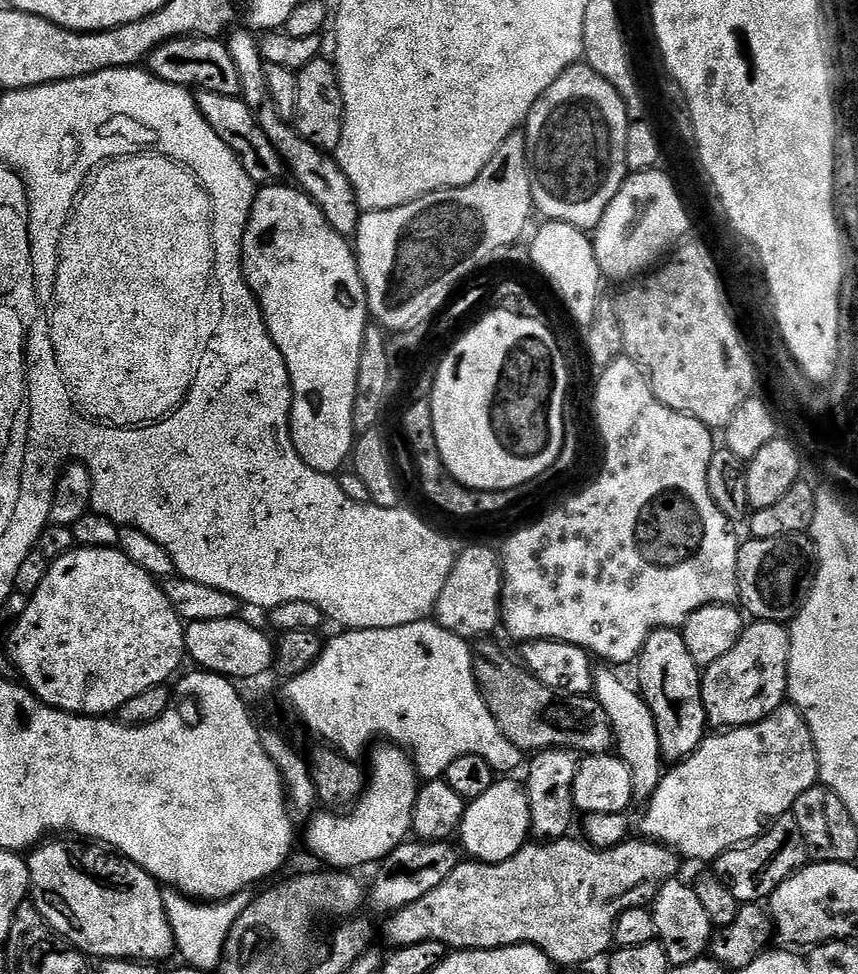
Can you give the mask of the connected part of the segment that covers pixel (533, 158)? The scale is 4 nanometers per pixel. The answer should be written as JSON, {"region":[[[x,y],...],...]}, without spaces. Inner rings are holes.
{"region":[[[588,63],[571,64],[556,79],[554,86],[538,98],[522,128],[524,141],[528,144],[528,169],[535,211],[539,215],[541,212],[548,220],[560,220],[585,230],[595,229],[602,214],[606,214],[606,206],[610,206],[630,175],[626,158],[629,123],[628,107],[616,87],[606,82],[606,78],[602,78],[602,74],[598,74]]]}

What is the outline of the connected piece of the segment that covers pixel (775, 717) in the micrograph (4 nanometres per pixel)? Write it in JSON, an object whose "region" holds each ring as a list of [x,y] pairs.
{"region":[[[785,702],[756,724],[705,735],[694,754],[669,767],[661,775],[655,794],[647,801],[645,808],[648,809],[640,820],[644,831],[641,833],[657,844],[676,849],[685,861],[712,862],[726,850],[759,838],[769,822],[789,815],[798,798],[802,798],[806,790],[817,787],[819,779],[820,763],[808,723],[791,702]]]}

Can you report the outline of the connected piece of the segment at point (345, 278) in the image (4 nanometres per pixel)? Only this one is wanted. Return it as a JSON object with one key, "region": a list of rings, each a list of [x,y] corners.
{"region":[[[287,183],[269,184],[261,187],[256,194],[256,201],[252,207],[252,213],[248,219],[248,225],[244,231],[244,241],[240,247],[240,265],[244,268],[244,280],[248,283],[249,290],[256,297],[256,303],[260,305],[264,321],[268,327],[272,341],[278,346],[282,358],[288,367],[290,382],[292,383],[292,441],[306,466],[310,466],[319,472],[336,474],[349,463],[354,452],[354,398],[356,397],[356,387],[358,386],[358,358],[362,354],[362,338],[366,334],[370,323],[370,313],[368,310],[368,295],[364,289],[364,283],[360,277],[360,268],[356,265],[356,254],[353,245],[343,236],[339,236],[326,222],[322,210],[307,196],[300,191],[299,187],[291,186],[287,188]]]}

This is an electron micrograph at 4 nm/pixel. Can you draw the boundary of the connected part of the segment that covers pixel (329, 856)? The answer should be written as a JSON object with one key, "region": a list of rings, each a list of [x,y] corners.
{"region":[[[391,742],[373,747],[372,773],[366,776],[363,796],[343,814],[316,816],[308,824],[308,848],[332,870],[356,870],[359,864],[372,864],[386,859],[400,844],[409,839],[412,815],[421,781],[411,756]]]}

